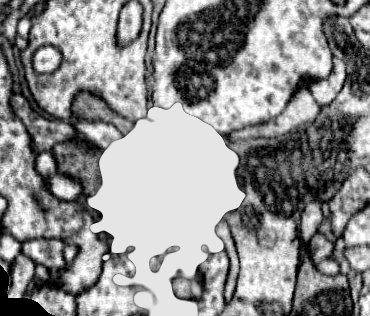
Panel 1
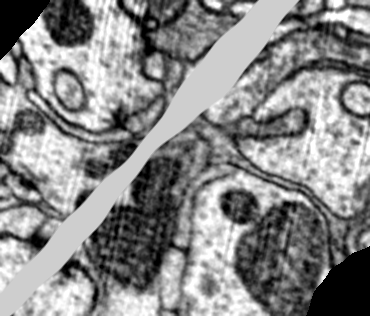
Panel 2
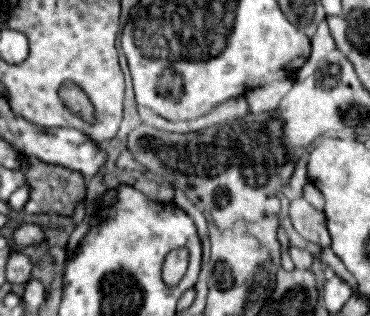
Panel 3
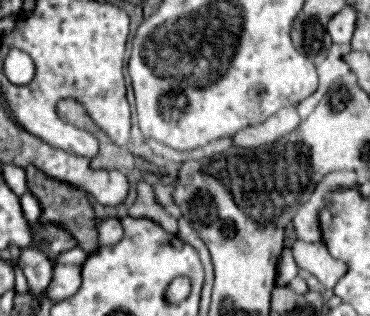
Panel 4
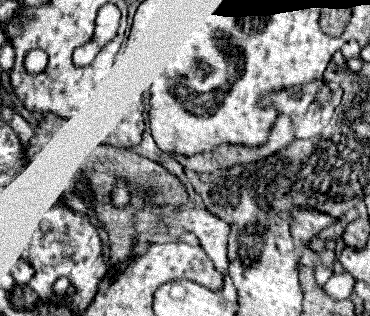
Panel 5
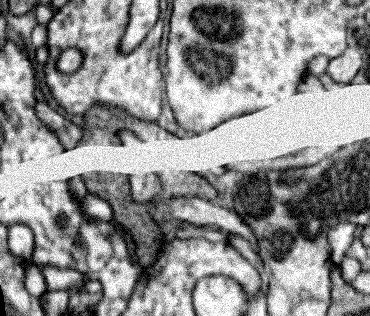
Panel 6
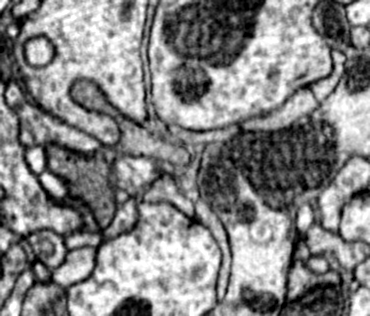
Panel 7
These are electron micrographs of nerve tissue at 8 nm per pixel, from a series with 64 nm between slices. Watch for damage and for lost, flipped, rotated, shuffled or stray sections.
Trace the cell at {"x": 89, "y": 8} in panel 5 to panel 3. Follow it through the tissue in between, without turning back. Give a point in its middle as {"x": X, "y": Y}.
{"x": 71, "y": 29}

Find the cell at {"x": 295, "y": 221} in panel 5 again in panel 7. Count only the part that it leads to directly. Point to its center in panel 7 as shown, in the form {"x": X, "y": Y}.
{"x": 305, "y": 218}

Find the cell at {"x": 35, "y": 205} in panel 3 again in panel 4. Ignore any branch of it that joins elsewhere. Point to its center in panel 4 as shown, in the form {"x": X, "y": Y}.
{"x": 66, "y": 204}

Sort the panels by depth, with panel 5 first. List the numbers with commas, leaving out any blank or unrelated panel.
5, 6, 1, 7, 4, 2, 3

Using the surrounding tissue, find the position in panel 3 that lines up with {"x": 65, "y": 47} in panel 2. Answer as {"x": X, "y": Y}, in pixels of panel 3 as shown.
{"x": 144, "y": 287}

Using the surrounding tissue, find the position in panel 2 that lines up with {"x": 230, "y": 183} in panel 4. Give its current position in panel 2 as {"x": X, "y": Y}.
{"x": 144, "y": 212}

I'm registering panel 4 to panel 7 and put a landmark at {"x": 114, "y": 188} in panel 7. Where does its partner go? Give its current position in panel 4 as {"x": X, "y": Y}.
{"x": 98, "y": 205}

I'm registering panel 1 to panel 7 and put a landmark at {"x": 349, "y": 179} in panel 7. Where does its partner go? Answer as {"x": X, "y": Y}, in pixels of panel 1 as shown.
{"x": 353, "y": 184}

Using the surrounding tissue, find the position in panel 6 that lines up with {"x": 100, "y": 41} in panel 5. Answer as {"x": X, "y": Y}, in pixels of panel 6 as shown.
{"x": 140, "y": 28}

